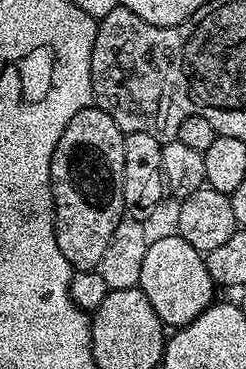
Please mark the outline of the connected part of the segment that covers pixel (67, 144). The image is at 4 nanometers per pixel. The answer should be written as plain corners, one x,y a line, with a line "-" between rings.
93,104
86,107
62,132
58,148
50,160
52,177
52,210
56,213
56,239
62,256
66,256
73,271
95,271
99,267
114,228
125,217
122,196
124,171
124,134

